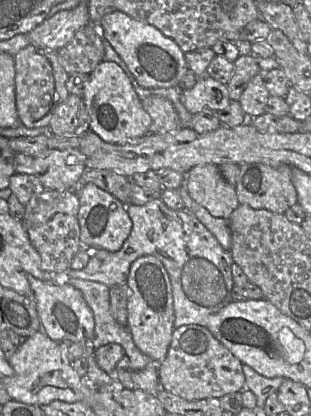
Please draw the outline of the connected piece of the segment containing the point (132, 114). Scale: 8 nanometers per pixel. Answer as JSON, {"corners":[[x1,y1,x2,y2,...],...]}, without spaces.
{"corners":[[105,60,100,62,89,74,82,98,90,116,90,130,96,133,102,140,108,143,125,144,149,133,151,117,144,110,141,100,129,78,117,63]]}

